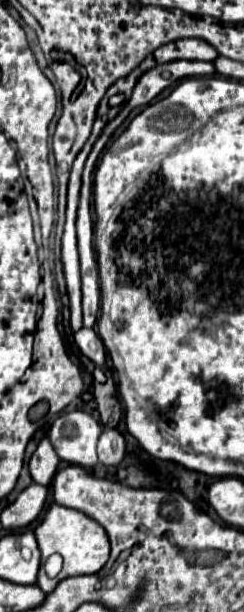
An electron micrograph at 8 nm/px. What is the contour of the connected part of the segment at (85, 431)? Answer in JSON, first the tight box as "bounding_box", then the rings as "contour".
{"bounding_box":[49,409,103,469],"contour":[[[77,409],[63,413],[53,421],[49,439],[63,461],[89,469],[97,463],[95,445],[101,431],[103,425],[93,415]]]}

